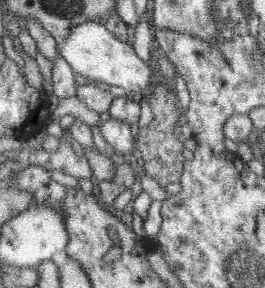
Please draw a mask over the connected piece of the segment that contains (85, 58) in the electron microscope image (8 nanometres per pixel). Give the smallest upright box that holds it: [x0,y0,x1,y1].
[60,21,155,98]

